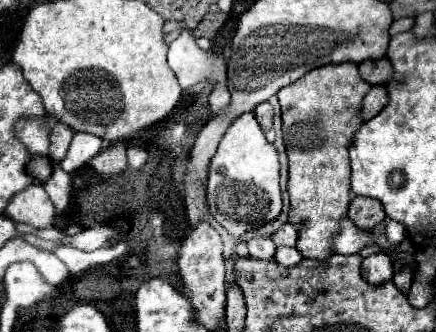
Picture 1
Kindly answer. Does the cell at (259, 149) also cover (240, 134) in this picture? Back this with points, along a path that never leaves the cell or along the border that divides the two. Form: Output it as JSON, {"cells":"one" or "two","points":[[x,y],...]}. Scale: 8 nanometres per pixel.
{"cells":"one","points":[[252,138]]}

